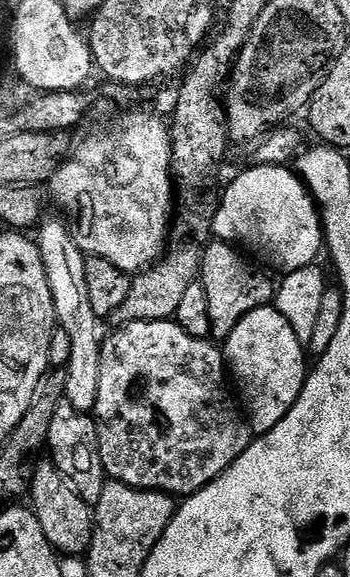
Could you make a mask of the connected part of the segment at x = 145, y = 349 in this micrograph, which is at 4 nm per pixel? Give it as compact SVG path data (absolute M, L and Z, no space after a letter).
M171 319L161 321L137 321L136 323L124 323L111 336L102 340L101 347L101 382L97 384L97 401L93 418L97 425L99 434L99 444L101 445L101 461L103 468L107 471L108 480L116 483L124 483L130 487L135 487L138 491L164 491L166 495L172 497L186 497L196 495L201 489L209 486L218 475L223 475L241 453L251 443L253 432L241 410L240 404L227 392L229 387L229 371L225 366L225 355L222 350L215 347L216 344L211 339L198 339L189 337L185 329L181 329L179 324Z

